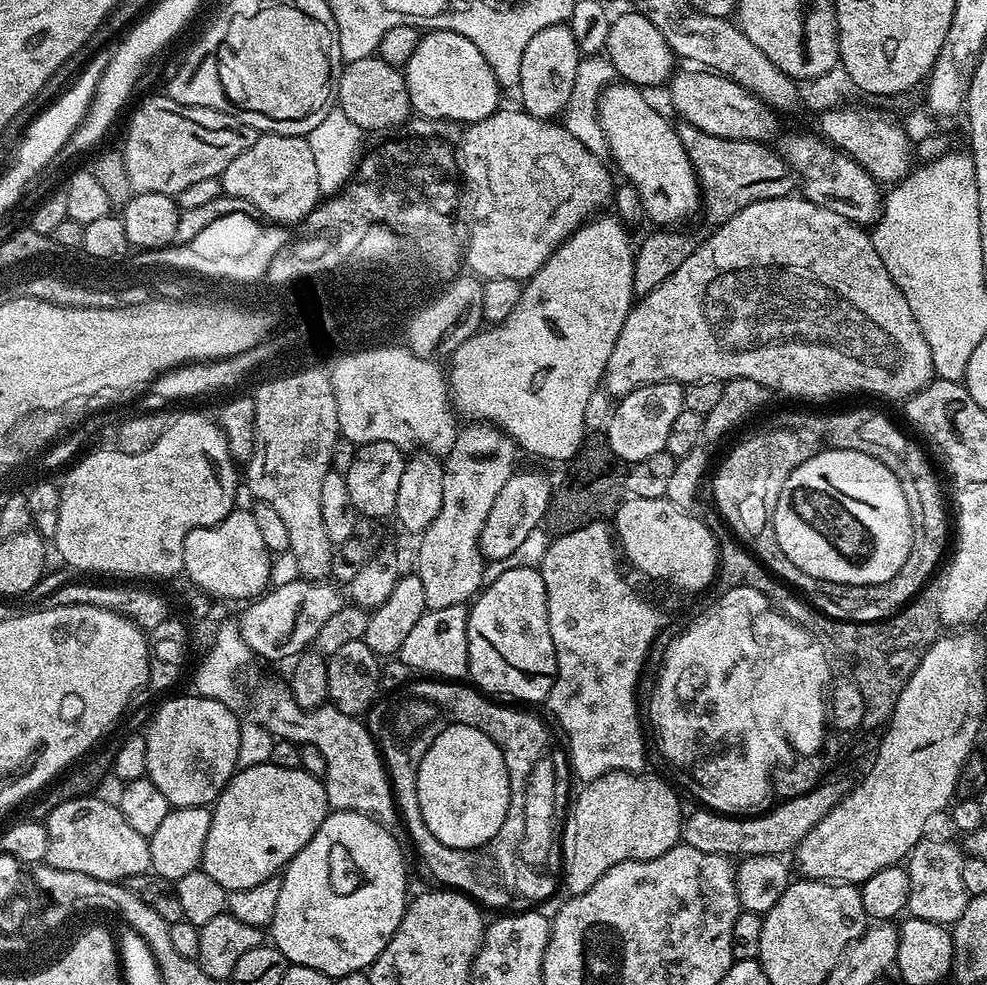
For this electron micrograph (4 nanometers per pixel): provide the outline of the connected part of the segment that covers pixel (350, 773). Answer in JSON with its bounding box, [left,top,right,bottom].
[251,680,398,826]

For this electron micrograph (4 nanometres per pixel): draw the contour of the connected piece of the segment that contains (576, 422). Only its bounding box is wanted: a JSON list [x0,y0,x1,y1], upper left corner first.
[446,214,636,461]

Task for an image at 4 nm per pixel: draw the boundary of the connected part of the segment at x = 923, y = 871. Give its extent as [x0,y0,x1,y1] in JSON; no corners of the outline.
[906,838,970,926]

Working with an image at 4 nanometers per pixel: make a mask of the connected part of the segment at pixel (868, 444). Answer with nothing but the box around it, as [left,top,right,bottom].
[818,408,950,608]

